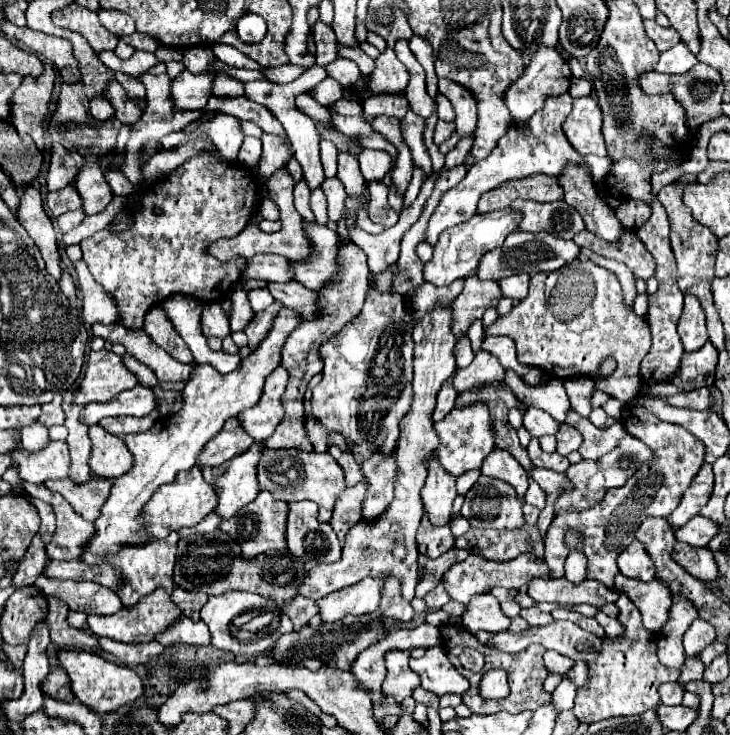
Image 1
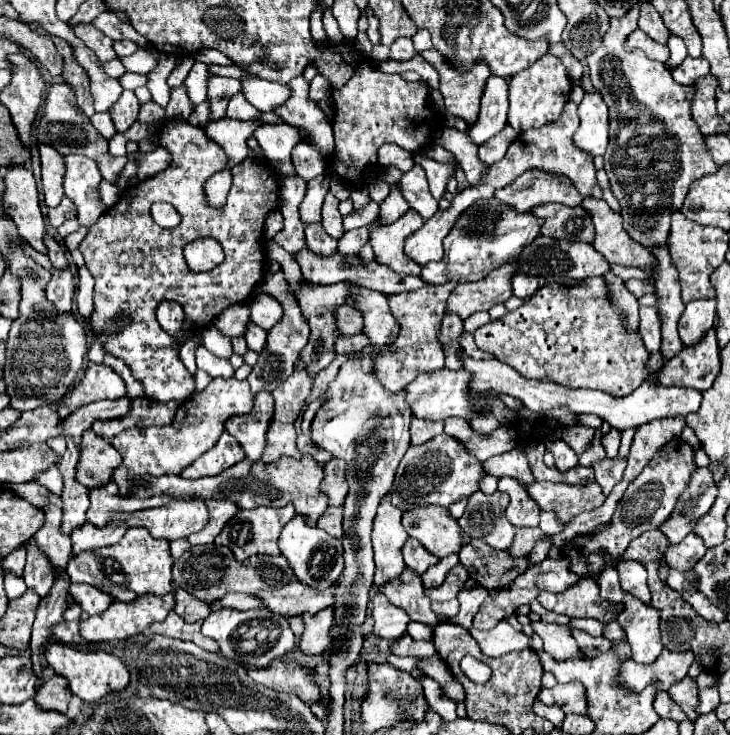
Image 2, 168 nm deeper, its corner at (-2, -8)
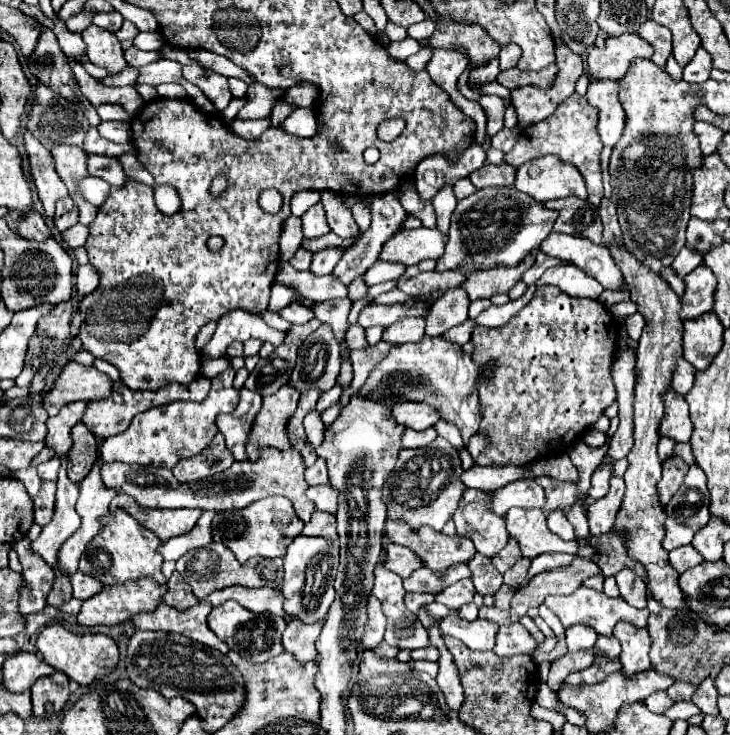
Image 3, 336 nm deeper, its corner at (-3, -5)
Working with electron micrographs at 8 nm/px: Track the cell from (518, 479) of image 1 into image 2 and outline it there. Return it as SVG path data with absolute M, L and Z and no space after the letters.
M500 478L498 490L504 490L510 496L510 504L506 508L506 518L512 526L524 528L524 526L538 526L540 522L540 508L538 504L526 494L524 486L520 486L514 478Z

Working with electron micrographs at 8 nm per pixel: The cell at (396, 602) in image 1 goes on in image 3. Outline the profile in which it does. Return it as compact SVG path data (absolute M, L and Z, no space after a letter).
M373 595L369 597L369 603L367 603L367 615L369 615L369 621L367 621L367 627L365 627L365 633L361 639L361 647L363 649L375 649L379 643L383 643L387 617L381 609L379 599L375 599Z

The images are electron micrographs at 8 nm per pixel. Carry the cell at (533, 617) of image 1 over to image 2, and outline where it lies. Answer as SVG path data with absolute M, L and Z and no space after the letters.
M532 622L532 628L544 640L544 650L558 662L564 662L564 660L580 654L580 648L578 648L576 640L572 638L572 632L568 630L568 626Z

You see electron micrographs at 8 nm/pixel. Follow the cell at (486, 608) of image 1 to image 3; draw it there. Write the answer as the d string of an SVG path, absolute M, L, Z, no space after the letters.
M516 622L499 628L493 652L499 657L531 655L535 647L537 643L533 635L521 623Z

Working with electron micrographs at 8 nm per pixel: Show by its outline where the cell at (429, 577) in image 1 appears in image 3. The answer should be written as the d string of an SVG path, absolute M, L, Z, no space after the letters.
M461 579L461 581L445 587L441 593L437 593L435 601L447 605L449 609L459 609L465 603L471 603L473 595L475 595L475 587L473 587L471 579Z

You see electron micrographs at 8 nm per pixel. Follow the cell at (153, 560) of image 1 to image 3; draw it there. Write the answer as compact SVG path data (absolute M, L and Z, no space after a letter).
M115 511L115 519L109 525L105 525L99 531L99 535L95 535L91 543L85 547L79 561L79 571L99 579L103 585L117 585L117 583L125 583L129 579L135 581L141 577L151 577L159 585L167 585L167 579L161 573L163 557L157 551L159 545L161 545L161 539L157 539L155 533L145 529L125 511Z

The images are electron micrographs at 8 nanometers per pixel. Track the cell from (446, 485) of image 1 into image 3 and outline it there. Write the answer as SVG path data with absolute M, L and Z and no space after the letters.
M387 519L385 533L389 541L411 547L435 573L441 573L455 563L467 563L467 559L475 555L471 539L461 535L447 537L445 533L439 533L431 527L419 527L417 531L411 531L407 523Z

